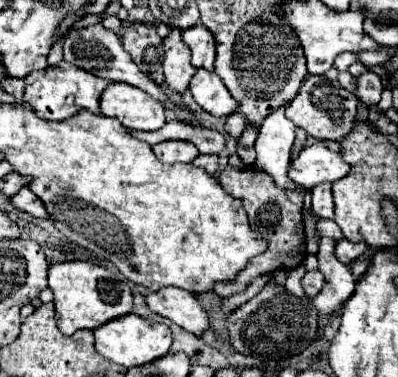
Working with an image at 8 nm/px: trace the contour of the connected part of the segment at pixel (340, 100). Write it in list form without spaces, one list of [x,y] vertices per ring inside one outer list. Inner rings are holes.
[[[307,76],[297,98],[285,110],[287,118],[295,122],[295,126],[303,128],[309,136],[319,140],[335,140],[341,142],[353,128],[357,116],[357,98],[353,92],[341,88],[337,82],[329,82],[325,76]]]

